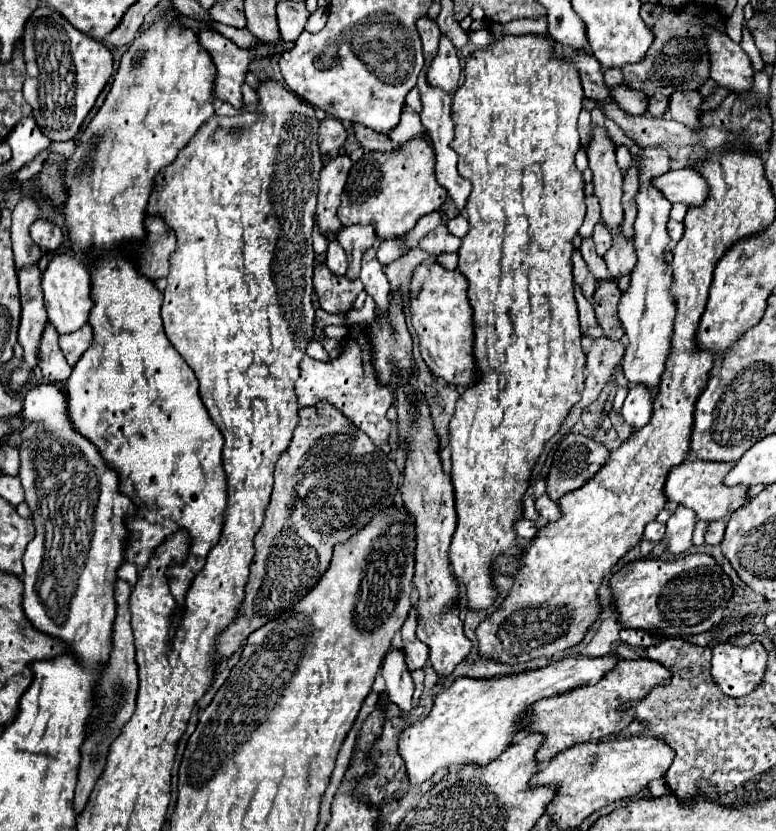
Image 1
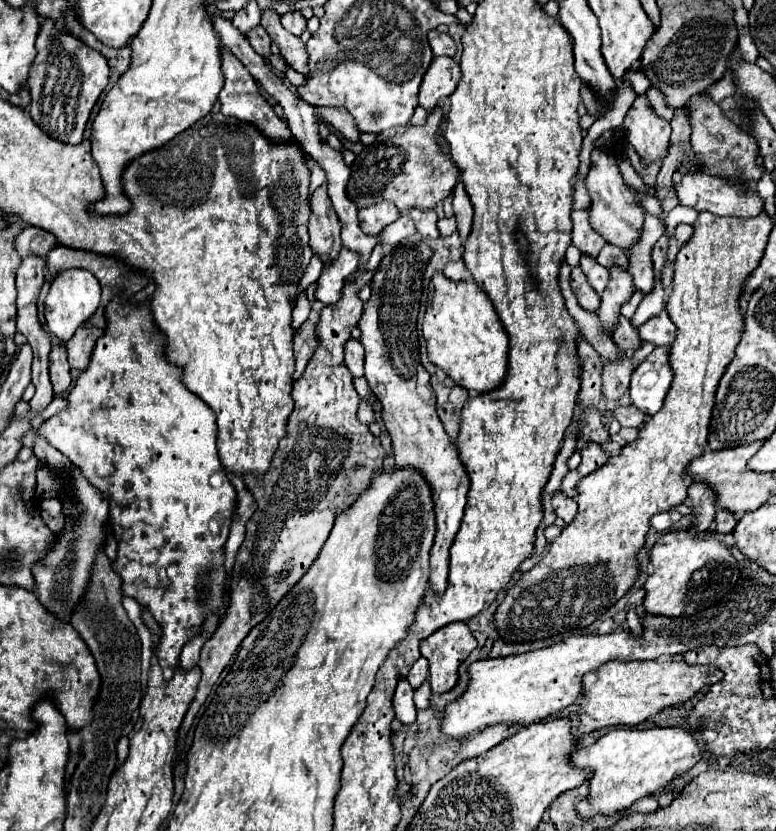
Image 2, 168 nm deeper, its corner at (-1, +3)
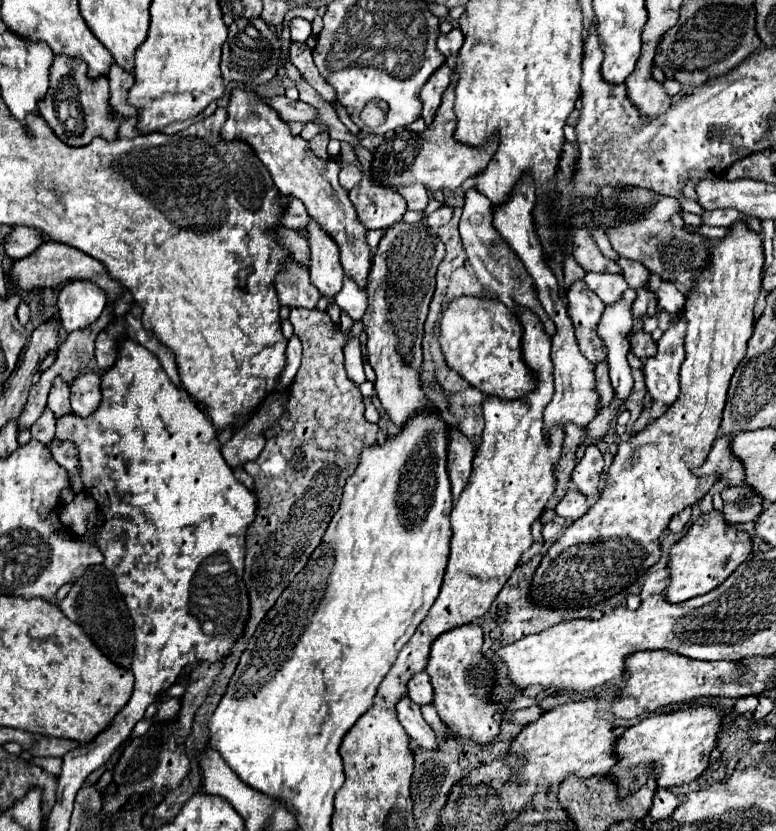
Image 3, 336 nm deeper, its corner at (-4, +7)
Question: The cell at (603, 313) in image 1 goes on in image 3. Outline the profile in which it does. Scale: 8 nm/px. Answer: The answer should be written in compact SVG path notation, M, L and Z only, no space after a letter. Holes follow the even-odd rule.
M640 330L640 332L630 332L628 342L630 342L630 350L632 350L638 358L650 358L650 356L656 354L656 342L652 340L650 334L644 334L644 330Z

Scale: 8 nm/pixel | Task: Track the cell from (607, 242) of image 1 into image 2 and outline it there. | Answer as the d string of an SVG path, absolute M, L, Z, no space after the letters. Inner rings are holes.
M605 244L597 256L597 262L605 268L627 268L629 266L629 258L625 252L621 252L621 248L613 248L613 244Z

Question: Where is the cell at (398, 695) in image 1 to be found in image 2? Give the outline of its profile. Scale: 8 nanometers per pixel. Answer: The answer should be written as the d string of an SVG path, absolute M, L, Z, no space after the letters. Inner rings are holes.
M405 678L397 684L395 696L393 696L393 708L395 708L395 716L401 724L413 724L415 722L417 708L413 704L413 690L409 688L409 682Z

